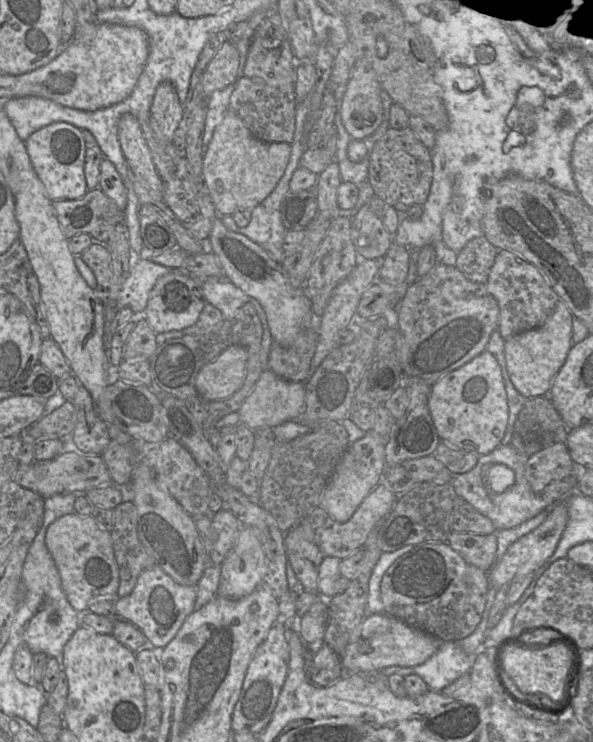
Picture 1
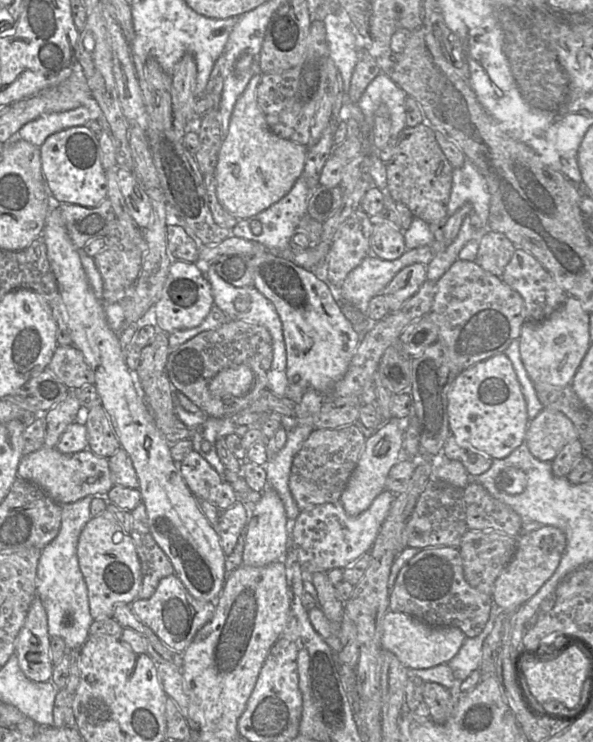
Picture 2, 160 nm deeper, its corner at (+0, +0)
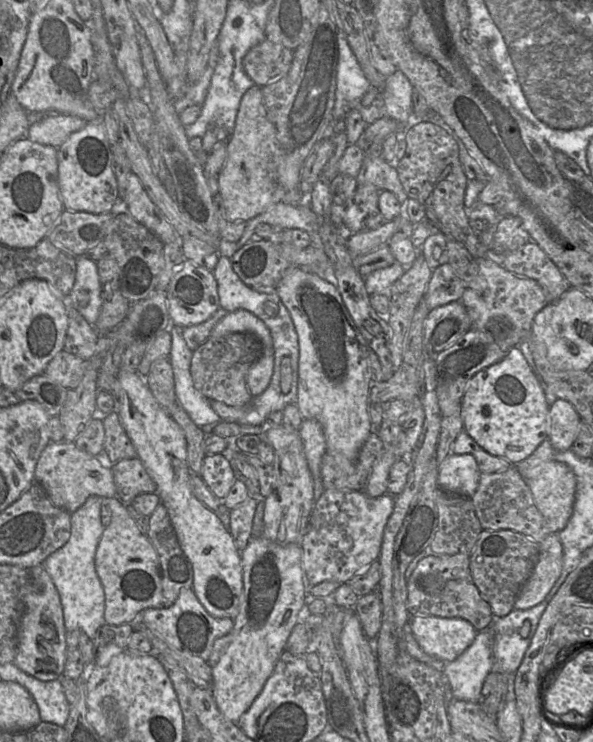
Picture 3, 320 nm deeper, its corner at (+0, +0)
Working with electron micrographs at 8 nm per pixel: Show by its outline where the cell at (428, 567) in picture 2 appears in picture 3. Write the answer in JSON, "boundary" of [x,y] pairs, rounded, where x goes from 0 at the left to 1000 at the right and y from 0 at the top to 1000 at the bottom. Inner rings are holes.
{"boundary":[[[727,747],[708,755],[686,783],[690,827],[779,833],[793,838],[804,852],[828,844],[831,825],[799,787],[791,760],[786,747]]]}

